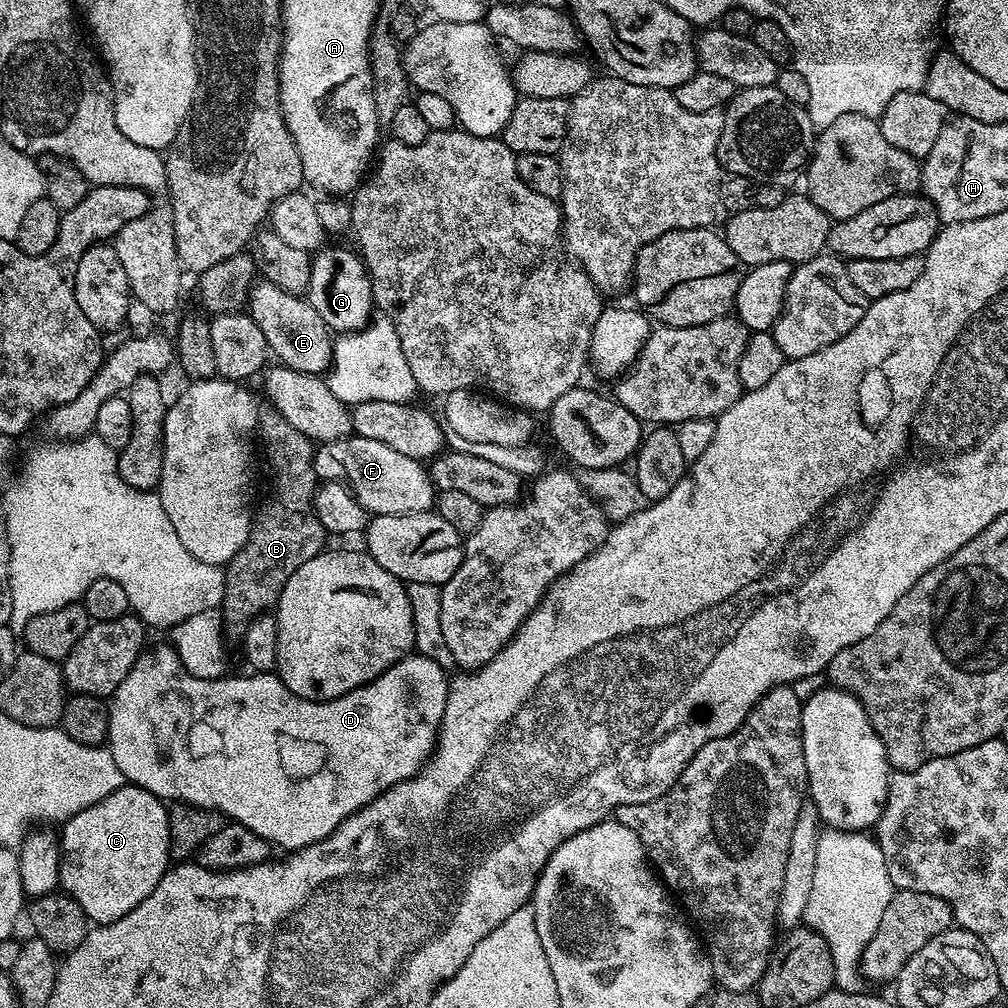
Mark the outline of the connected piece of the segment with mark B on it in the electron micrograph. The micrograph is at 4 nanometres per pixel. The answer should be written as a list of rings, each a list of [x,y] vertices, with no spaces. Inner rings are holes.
[[[268,410],[259,417],[258,440],[264,443],[264,456],[268,459],[268,472],[272,481],[268,484],[268,493],[264,501],[255,509],[252,528],[249,538],[231,561],[224,568],[224,603],[222,615],[229,625],[240,624],[247,626],[256,616],[265,615],[275,609],[280,600],[286,582],[290,582],[290,574],[302,566],[302,562],[310,562],[319,552],[325,551],[326,533],[318,522],[315,512],[312,511],[312,500],[316,497],[318,477],[314,463],[314,444],[307,436],[294,430],[274,410]]]

